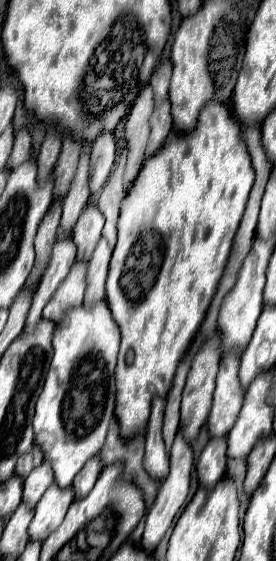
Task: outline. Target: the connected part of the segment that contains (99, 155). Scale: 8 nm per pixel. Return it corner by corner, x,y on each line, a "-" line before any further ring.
102,132
92,142
92,154
90,154
90,192
98,192
114,164
116,156
116,142
112,132

